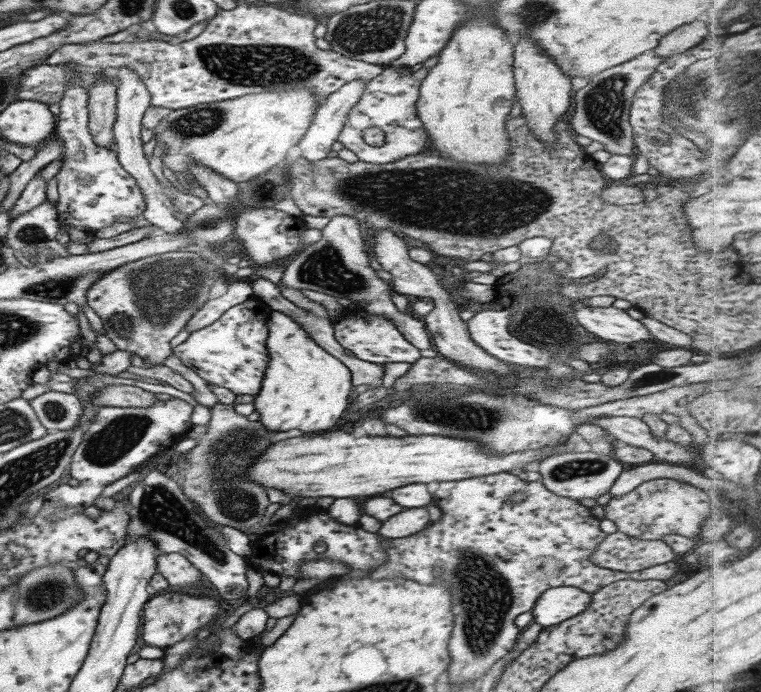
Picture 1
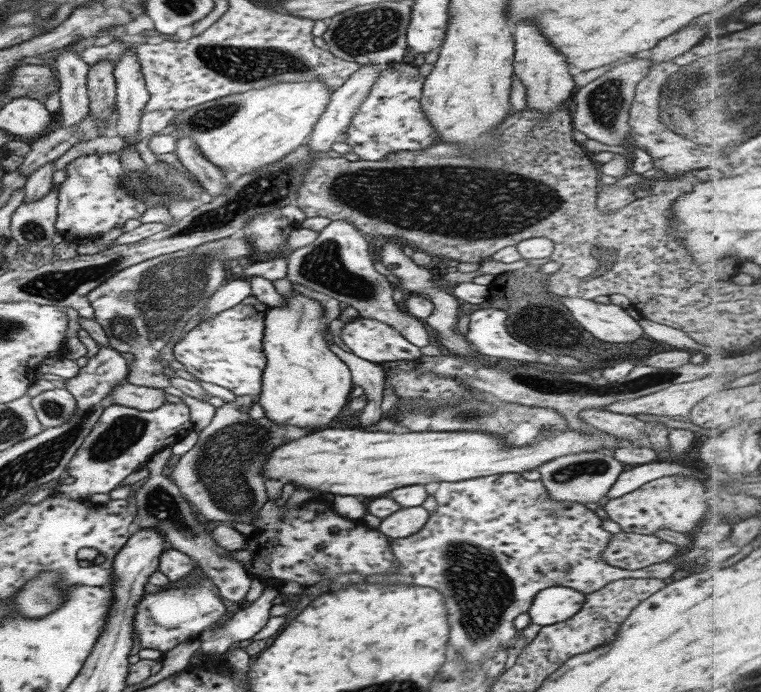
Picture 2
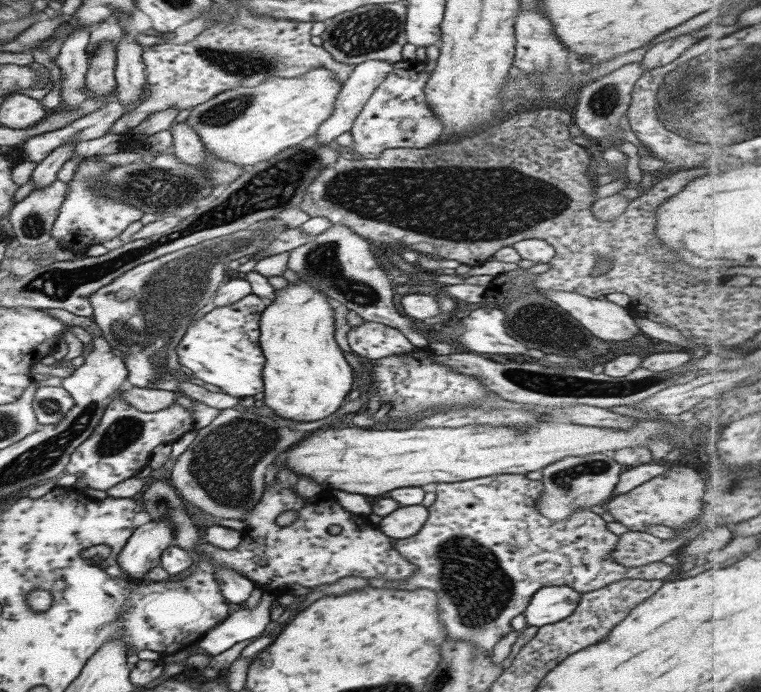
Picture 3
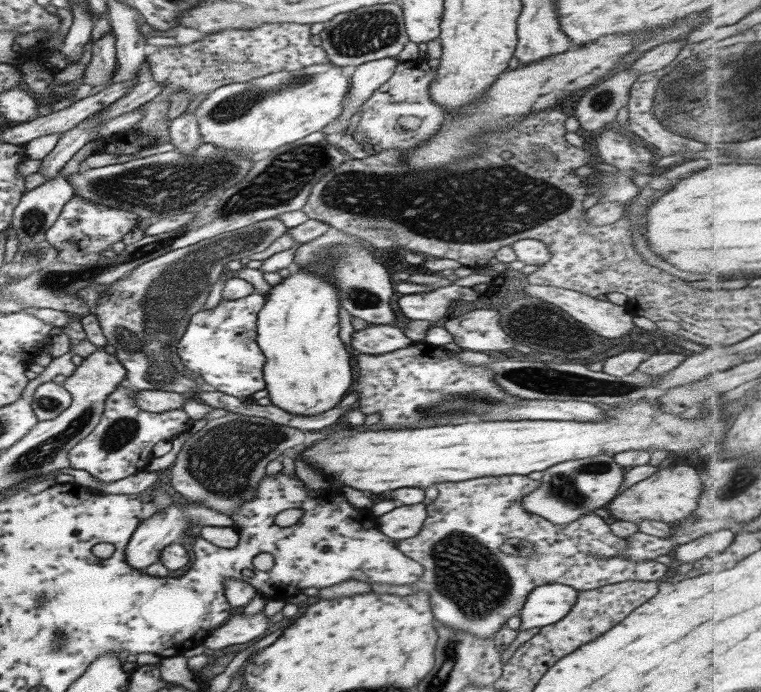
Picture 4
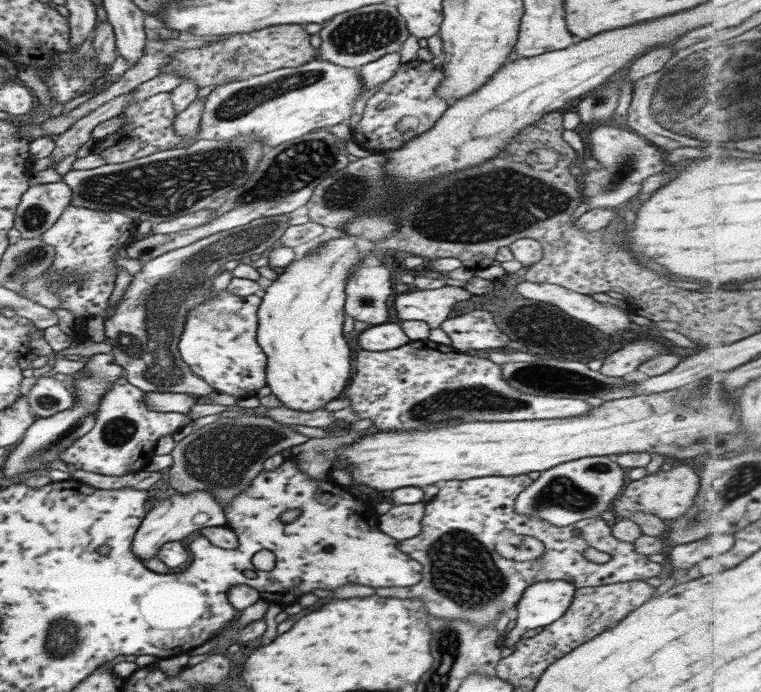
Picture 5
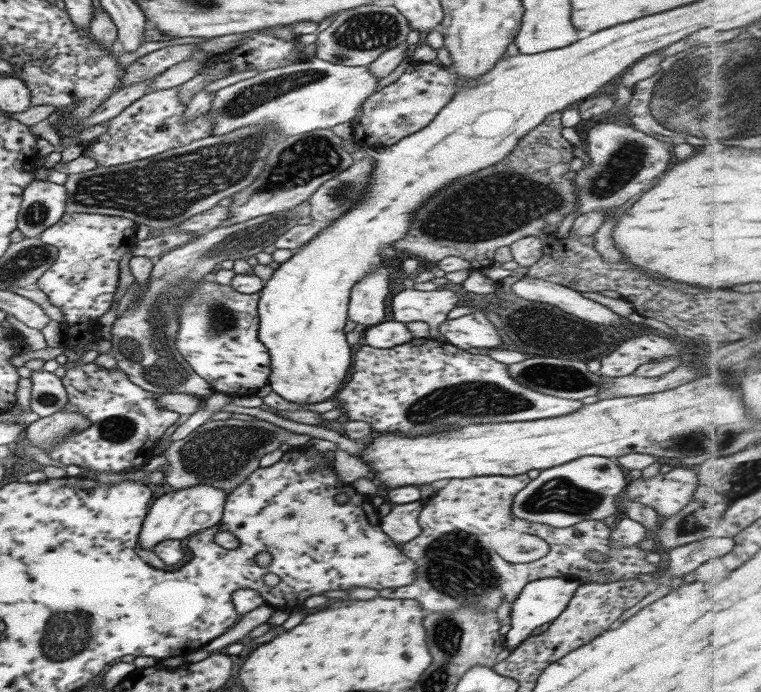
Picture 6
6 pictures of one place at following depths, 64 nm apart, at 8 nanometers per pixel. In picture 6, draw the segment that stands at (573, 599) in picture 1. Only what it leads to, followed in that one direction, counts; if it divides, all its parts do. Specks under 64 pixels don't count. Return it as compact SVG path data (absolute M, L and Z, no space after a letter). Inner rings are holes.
M564 577L538 578L525 584L519 591L516 599L511 603L511 613L507 621L510 628L503 636L503 645L505 648L507 650L514 649L521 641L525 640L537 626L555 620L555 618L565 610L571 595L579 585L580 582L578 580Z

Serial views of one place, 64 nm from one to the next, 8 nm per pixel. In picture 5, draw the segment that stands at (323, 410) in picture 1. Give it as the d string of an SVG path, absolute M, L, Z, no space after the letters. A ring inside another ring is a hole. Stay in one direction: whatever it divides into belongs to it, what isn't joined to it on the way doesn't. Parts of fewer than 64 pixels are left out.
M379 209L378 211L373 211L372 213L365 213L364 215L359 215L358 217L353 217L341 231L341 235L335 237L334 239L329 239L328 241L322 242L320 247L314 252L305 255L304 257L298 256L295 260L291 261L287 266L283 267L283 272L277 275L275 280L271 281L271 284L267 286L264 290L259 293L260 303L258 309L256 310L257 326L256 326L256 342L257 346L261 348L261 351L266 356L265 364L265 379L266 386L270 388L270 392L277 400L285 406L285 408L302 411L302 412L313 412L315 410L321 410L323 405L326 403L337 400L341 398L343 394L343 389L349 383L351 379L351 360L349 360L349 346L347 346L346 338L342 336L342 324L343 324L343 314L344 314L344 290L345 283L348 281L350 274L354 272L356 268L356 262L360 262L365 257L365 260L369 260L367 254L357 247L355 240L365 240L365 242L376 242L380 238L387 238L393 232L398 229L398 222L396 218L392 215L391 209Z

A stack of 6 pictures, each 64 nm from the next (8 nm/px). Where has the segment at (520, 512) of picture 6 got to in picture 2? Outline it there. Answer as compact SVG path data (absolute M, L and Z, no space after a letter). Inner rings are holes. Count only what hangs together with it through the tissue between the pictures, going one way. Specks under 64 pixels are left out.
M593 451L566 454L554 458L542 464L541 467L537 468L537 471L541 475L540 481L550 500L584 505L587 502L602 503L609 487L613 486L619 474L623 471L623 466L611 454L606 455L599 451Z

